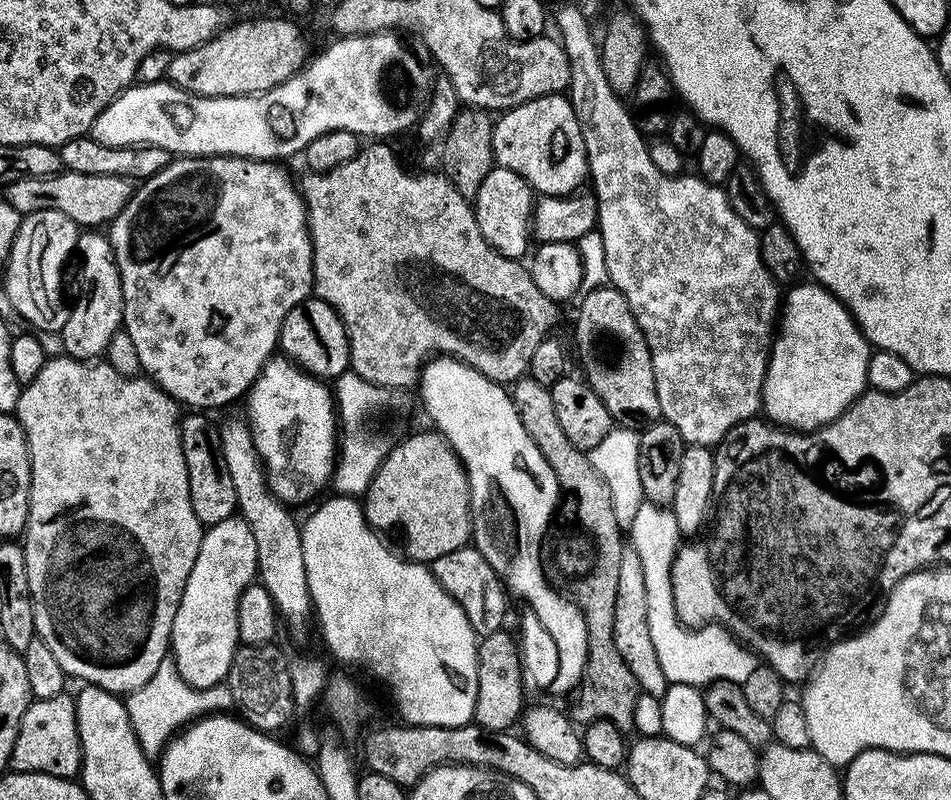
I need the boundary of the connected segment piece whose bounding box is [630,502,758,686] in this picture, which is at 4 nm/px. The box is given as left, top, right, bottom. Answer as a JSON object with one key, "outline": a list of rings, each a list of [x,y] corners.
{"outline":[[[640,503],[630,533],[630,547],[638,554],[638,562],[642,562],[642,579],[646,582],[646,622],[650,622],[650,639],[668,683],[707,686],[716,680],[729,680],[743,686],[750,670],[754,670],[758,663],[756,653],[743,647],[727,628],[721,628],[717,623],[705,624],[702,628],[685,628],[676,619],[672,562],[682,542],[682,533],[671,507]]]}

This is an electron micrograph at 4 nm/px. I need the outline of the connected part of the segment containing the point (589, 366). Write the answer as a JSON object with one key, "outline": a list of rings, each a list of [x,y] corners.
{"outline":[[[603,287],[596,288],[593,292],[585,291],[579,297],[576,340],[580,343],[580,364],[584,367],[582,376],[594,394],[606,402],[606,410],[610,410],[617,425],[640,430],[661,419],[650,346],[624,295],[617,288]]]}

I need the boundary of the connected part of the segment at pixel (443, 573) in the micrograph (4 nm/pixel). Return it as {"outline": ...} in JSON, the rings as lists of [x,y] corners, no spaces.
{"outline":[[[465,546],[450,550],[450,554],[442,554],[442,558],[431,561],[430,567],[442,590],[446,590],[446,594],[450,594],[450,598],[462,606],[477,637],[489,636],[505,627],[504,615],[508,612],[506,604],[510,598],[504,581],[476,547]]]}

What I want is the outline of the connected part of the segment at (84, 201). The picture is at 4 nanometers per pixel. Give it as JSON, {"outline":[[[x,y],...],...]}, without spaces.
{"outline":[[[67,170],[50,178],[18,178],[3,189],[2,196],[22,214],[38,210],[58,210],[66,214],[77,226],[84,230],[96,230],[111,225],[118,214],[130,202],[134,191],[133,181],[114,174],[78,174]]]}

